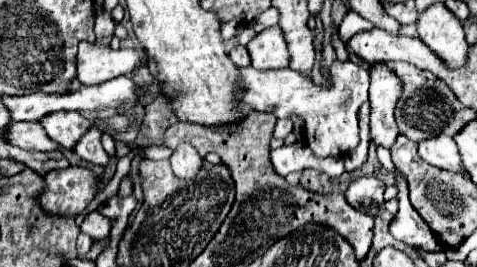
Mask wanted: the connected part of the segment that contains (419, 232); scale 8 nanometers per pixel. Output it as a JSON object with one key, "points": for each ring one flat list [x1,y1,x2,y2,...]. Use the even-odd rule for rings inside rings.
{"points":[[394,171,396,177,396,189,398,189,398,213,390,221,390,233,394,239,412,245,412,247,424,247,426,251,440,251,440,241,436,235,432,235,432,229,420,219,416,209,412,207,408,199,408,183,406,177,400,171]]}

